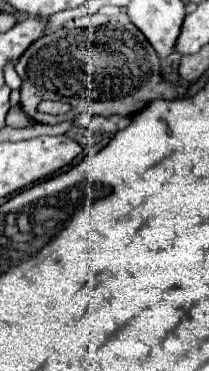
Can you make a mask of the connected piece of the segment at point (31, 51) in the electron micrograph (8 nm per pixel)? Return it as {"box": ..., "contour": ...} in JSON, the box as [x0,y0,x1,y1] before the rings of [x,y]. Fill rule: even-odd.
{"box":[16,24,176,124],"contour":[[[106,24],[98,28],[84,28],[84,30],[64,30],[64,28],[54,30],[38,38],[36,42],[32,42],[32,46],[28,46],[28,50],[16,62],[16,72],[22,78],[20,104],[26,114],[30,114],[36,122],[42,122],[42,124],[56,124],[66,118],[72,118],[74,114],[82,114],[82,112],[90,112],[98,116],[112,116],[112,114],[134,116],[148,102],[156,98],[174,98],[176,94],[176,88],[164,82],[160,76],[158,54],[154,52],[150,42],[144,38],[144,34],[134,24],[128,24],[128,28],[120,24]],[[38,98],[66,98],[72,104],[72,110],[62,116],[40,114],[36,110]]]}

